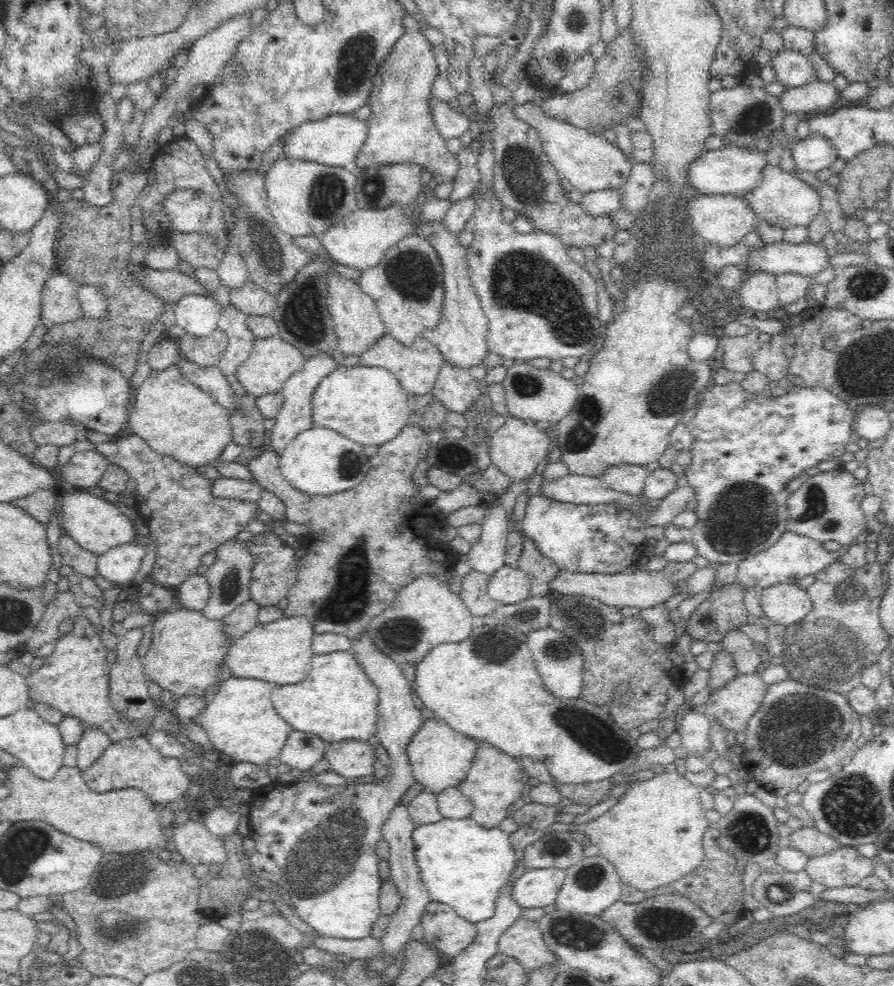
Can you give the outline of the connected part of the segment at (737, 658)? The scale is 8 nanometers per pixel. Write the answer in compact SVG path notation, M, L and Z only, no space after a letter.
M734 629L728 631L721 640L721 645L734 659L738 675L754 674L760 667L761 657L756 653L754 642L742 631Z

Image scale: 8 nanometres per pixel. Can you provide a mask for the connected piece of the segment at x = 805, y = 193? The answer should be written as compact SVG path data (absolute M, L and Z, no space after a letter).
M766 163L759 185L742 197L762 221L786 230L793 226L809 225L816 218L822 211L818 193L819 191L806 183L799 173L784 171L779 166Z

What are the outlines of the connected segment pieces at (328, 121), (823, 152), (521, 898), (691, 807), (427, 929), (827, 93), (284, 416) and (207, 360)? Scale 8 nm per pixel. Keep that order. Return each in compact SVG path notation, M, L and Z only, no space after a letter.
M335 114L319 121L303 122L300 126L292 127L284 137L283 156L292 160L306 160L322 163L326 166L338 166L349 171L356 170L355 158L367 139L368 127L365 120L356 119L352 114Z
M814 135L805 139L796 139L790 145L795 168L797 172L804 174L814 173L830 168L837 159L834 147L828 139L820 135Z
M554 867L527 870L514 884L512 899L521 909L553 909L565 876L564 869Z
M678 770L665 771L663 774L656 774L650 780L632 782L628 790L619 797L618 804L598 818L586 824L556 824L554 830L560 832L571 830L571 834L584 834L590 843L598 847L599 854L614 865L622 884L645 894L653 892L653 895L657 896L661 894L659 891L662 891L666 884L676 882L685 874L697 869L705 857L704 834L710 823L707 820L707 812L703 810L699 800L700 792L701 788L695 787L681 776Z
M431 901L421 916L423 938L434 944L444 960L458 956L476 936L474 923L462 919L450 906Z
M816 80L806 84L806 86L784 91L779 96L779 101L785 114L798 114L801 116L806 113L828 110L840 98L841 92L836 90L832 82Z
M321 353L316 357L310 357L306 359L302 370L299 370L296 374L290 375L290 378L283 384L281 390L284 404L282 404L282 410L280 414L276 416L276 424L273 429L268 433L267 448L282 454L284 449L300 434L302 431L308 430L312 424L312 397L313 392L316 390L318 383L327 374L330 374L333 370L336 370L340 366L340 363L336 362L330 355Z
M217 328L208 338L196 338L185 334L178 342L184 358L200 368L208 368L216 366L221 361L228 340L228 336Z

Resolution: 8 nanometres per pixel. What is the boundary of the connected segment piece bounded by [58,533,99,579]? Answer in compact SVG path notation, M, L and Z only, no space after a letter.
M63 533L58 541L58 553L68 571L78 575L90 576L94 579L98 576L96 554L83 550L79 544L67 534Z

